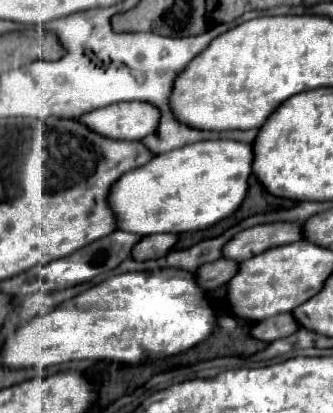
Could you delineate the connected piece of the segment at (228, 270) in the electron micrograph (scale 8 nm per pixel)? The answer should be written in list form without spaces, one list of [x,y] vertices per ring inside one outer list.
[[[217,260],[213,264],[205,264],[201,270],[197,270],[197,280],[205,290],[215,290],[223,284],[227,284],[235,274],[233,274],[233,266],[235,270],[239,270],[237,266],[239,262],[231,262],[231,260]]]

